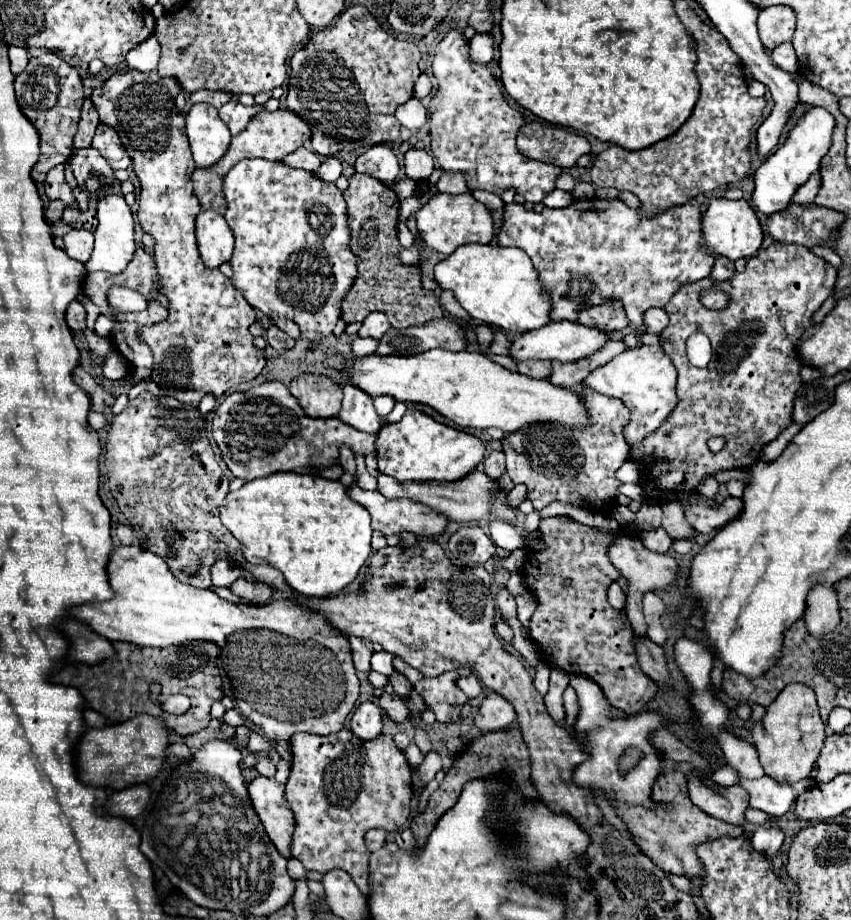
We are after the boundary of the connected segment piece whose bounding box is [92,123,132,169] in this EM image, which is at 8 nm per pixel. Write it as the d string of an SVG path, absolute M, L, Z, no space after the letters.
M104 123L98 125L92 147L96 147L114 169L128 169L132 165L132 159L130 159L126 147L122 145L118 133L112 127L106 127Z

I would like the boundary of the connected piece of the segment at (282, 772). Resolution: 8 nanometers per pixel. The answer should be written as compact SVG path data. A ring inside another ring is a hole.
M280 759L274 777L256 777L248 783L248 795L270 841L280 855L290 857L290 839L294 831L292 811L284 803L284 783L290 775L290 761Z

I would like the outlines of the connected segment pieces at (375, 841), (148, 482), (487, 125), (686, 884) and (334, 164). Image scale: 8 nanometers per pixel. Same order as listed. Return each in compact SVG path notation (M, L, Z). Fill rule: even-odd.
M372 829L372 831L366 833L364 841L366 841L366 847L368 847L370 851L378 851L378 849L384 845L384 841L386 841L386 831L382 831L382 829Z
M142 391L136 399L132 399L132 401L128 403L128 407L126 407L120 415L116 415L116 417L112 419L112 427L110 427L110 433L108 433L106 455L104 455L104 457L106 457L108 483L110 483L112 495L114 495L116 503L118 503L120 511L122 511L122 513L126 515L126 519L130 521L130 525L132 525L132 529L134 529L134 537L142 543L144 549L160 555L160 557L168 563L170 571L172 571L182 583L188 583L188 585L194 585L194 587L200 587L200 589L202 589L202 587L208 589L208 587L212 585L212 581L210 581L210 567L212 567L212 563L224 559L231 562L231 565L240 568L240 565L246 561L242 554L240 543L236 543L236 541L229 543L229 540L232 538L237 539L222 525L222 521L220 521L220 505L222 505L222 501L224 501L226 495L228 495L228 483L230 483L230 481L228 481L228 477L222 473L222 469L220 469L220 465L218 465L218 461L216 461L216 457L214 457L212 445L210 445L210 437L208 437L208 429L206 429L206 419L200 415L198 407L192 407L192 405L188 405L188 403L180 403L180 401L176 401L174 397L154 397L152 393ZM224 535L226 540L224 543L227 544L228 549L231 551L229 556L226 556L224 550L222 552L223 554L218 554L217 552L217 542L223 541Z
M458 27L450 29L436 45L432 73L436 79L436 93L430 99L428 117L432 135L430 147L438 167L464 173L472 191L484 189L502 195L514 189L516 195L530 203L542 201L556 187L562 169L530 159L518 151L516 135L524 119L506 103L494 75L486 67L468 67L468 39Z
M666 873L666 877L668 877L668 881L670 881L672 885L676 885L680 891L684 891L684 893L692 895L694 885L692 885L692 881L690 881L690 879L686 879L686 877L676 877L676 875L670 875L670 873Z
M328 157L322 161L322 165L318 167L316 175L324 181L336 181L340 175L342 175L342 163L336 159L336 157Z

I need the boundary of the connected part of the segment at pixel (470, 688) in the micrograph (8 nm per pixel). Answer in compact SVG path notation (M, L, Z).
M474 675L460 679L458 687L460 687L460 689L462 689L470 699L474 699L474 697L478 697L478 695L482 693L482 685L480 685L480 681L478 681Z

